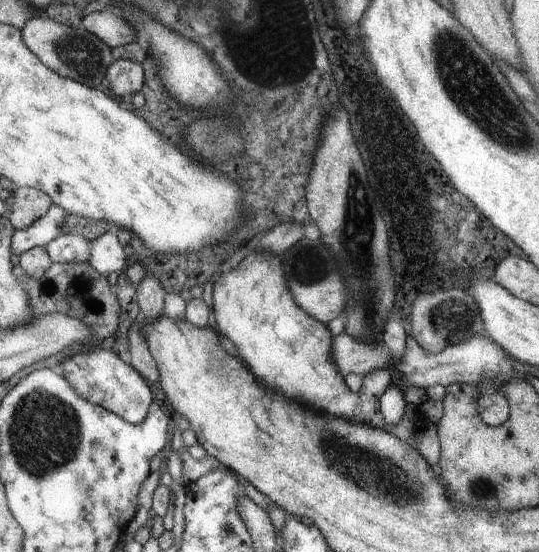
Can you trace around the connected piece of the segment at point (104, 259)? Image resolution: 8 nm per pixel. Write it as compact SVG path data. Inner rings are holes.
M114 230L107 231L91 241L90 260L87 262L106 276L113 271L120 274L124 270L128 257Z

